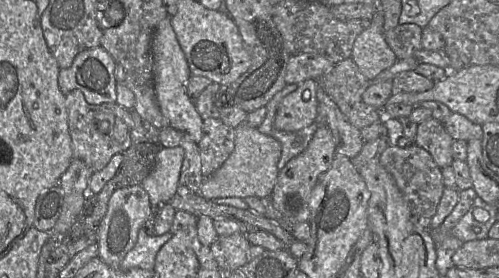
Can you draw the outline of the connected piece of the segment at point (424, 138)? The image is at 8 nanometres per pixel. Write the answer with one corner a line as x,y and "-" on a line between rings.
435,118
427,119
417,125
414,144
427,151
440,169
451,166
454,161
453,142
443,124

